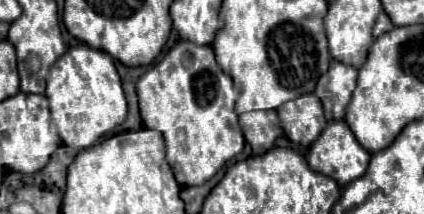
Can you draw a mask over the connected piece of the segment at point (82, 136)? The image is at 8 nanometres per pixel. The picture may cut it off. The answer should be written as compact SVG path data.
M87 44L71 46L55 66L51 66L45 96L49 98L53 130L57 130L65 146L73 148L93 146L127 116L127 100L113 58Z

